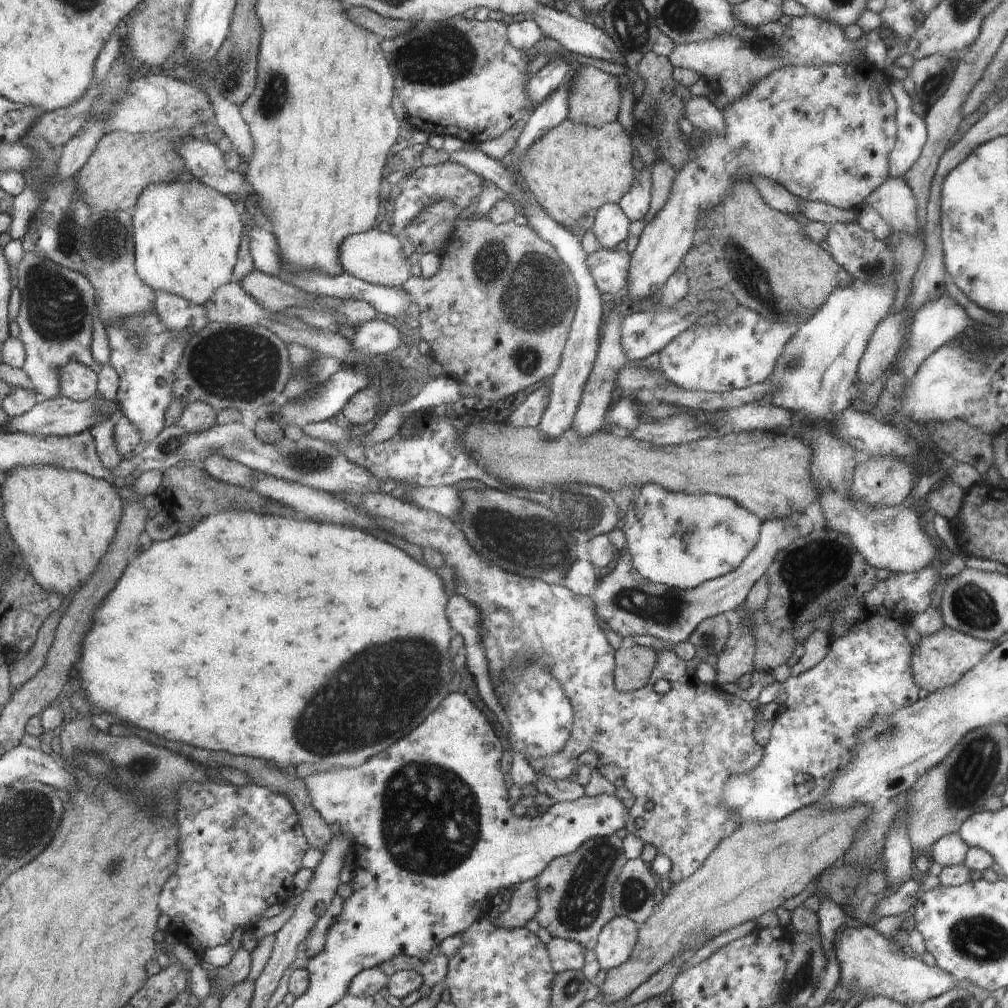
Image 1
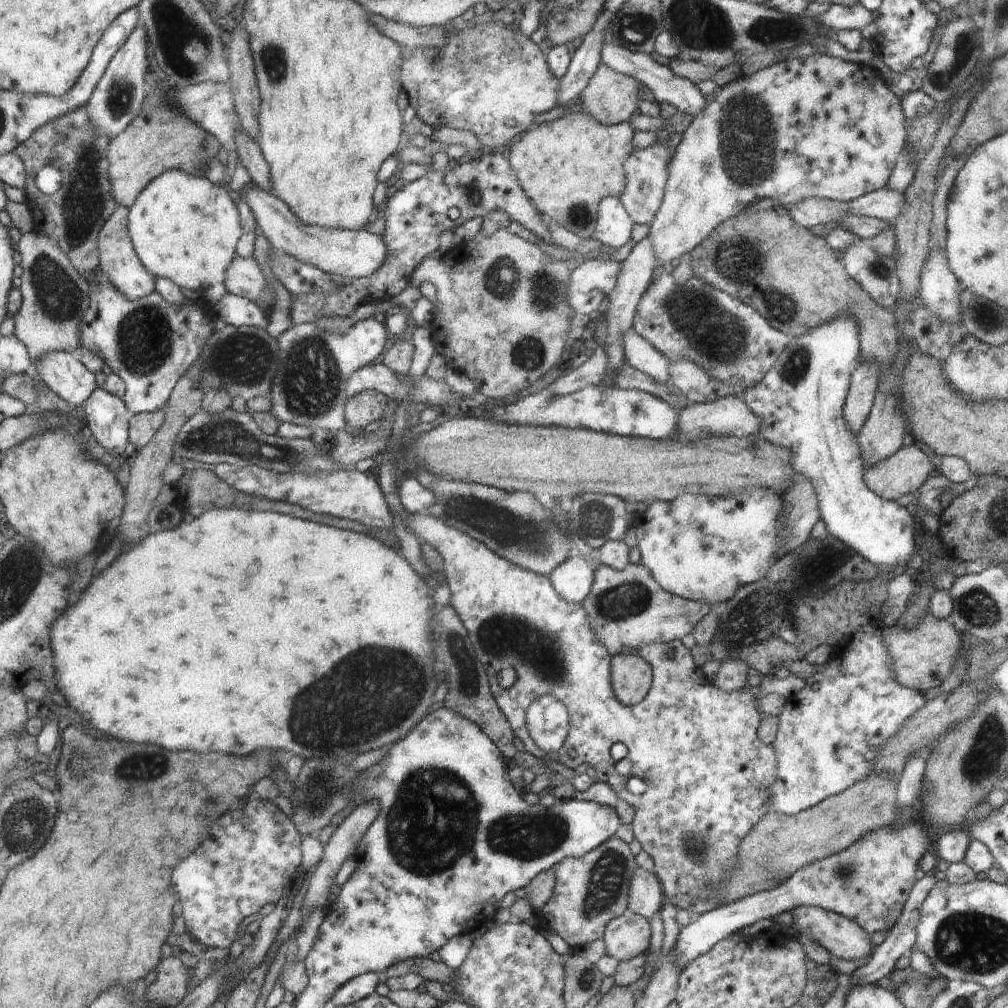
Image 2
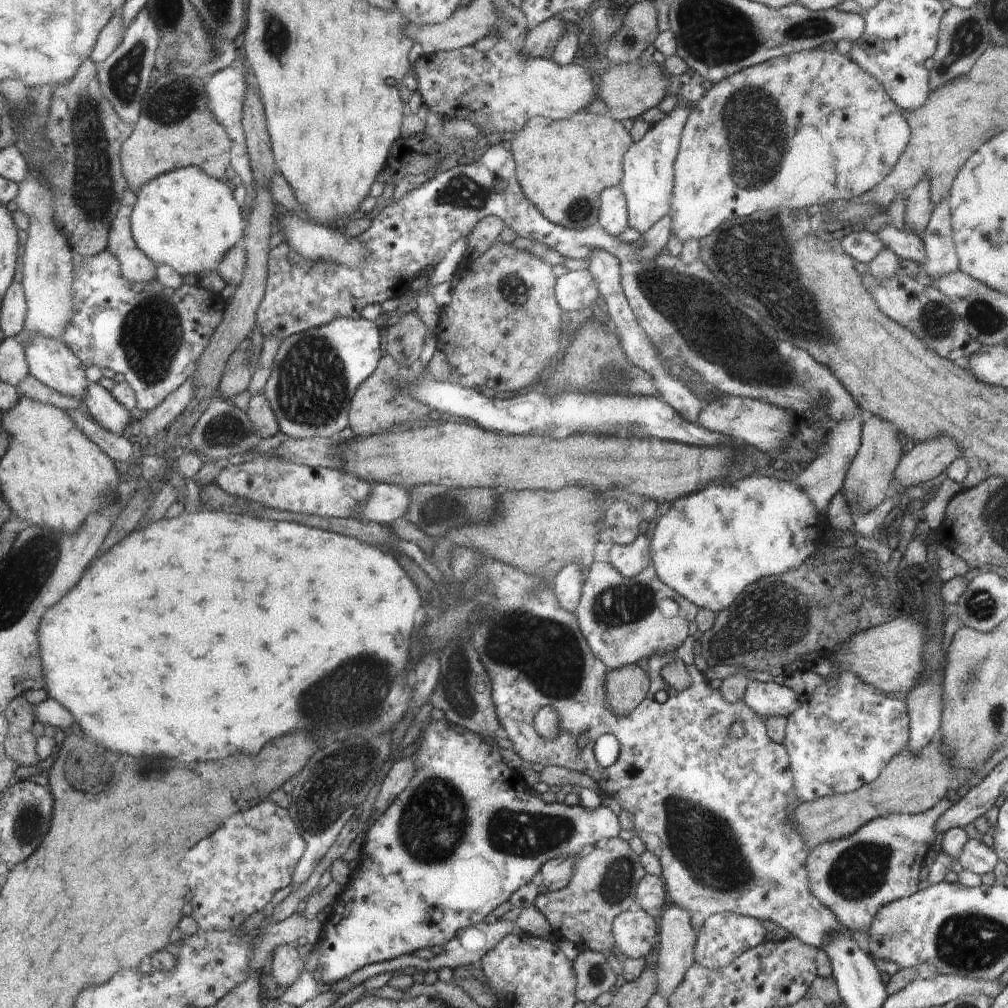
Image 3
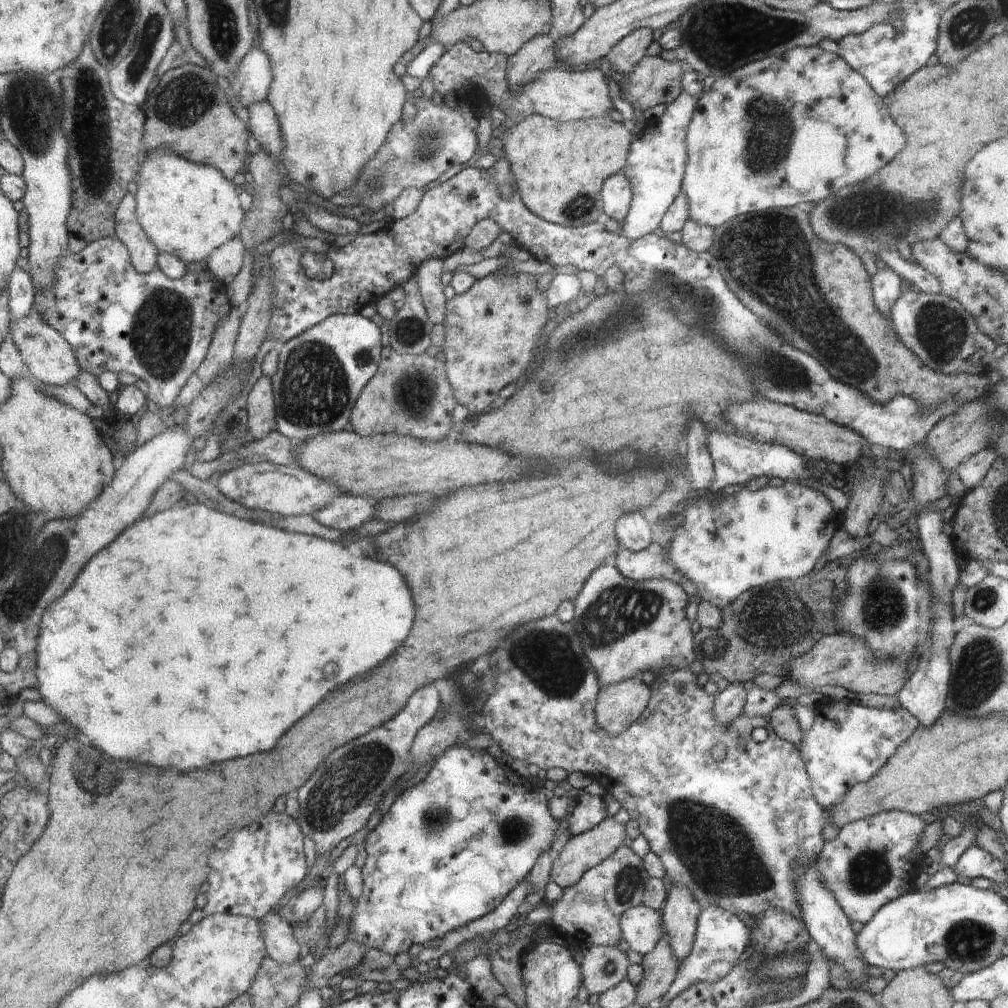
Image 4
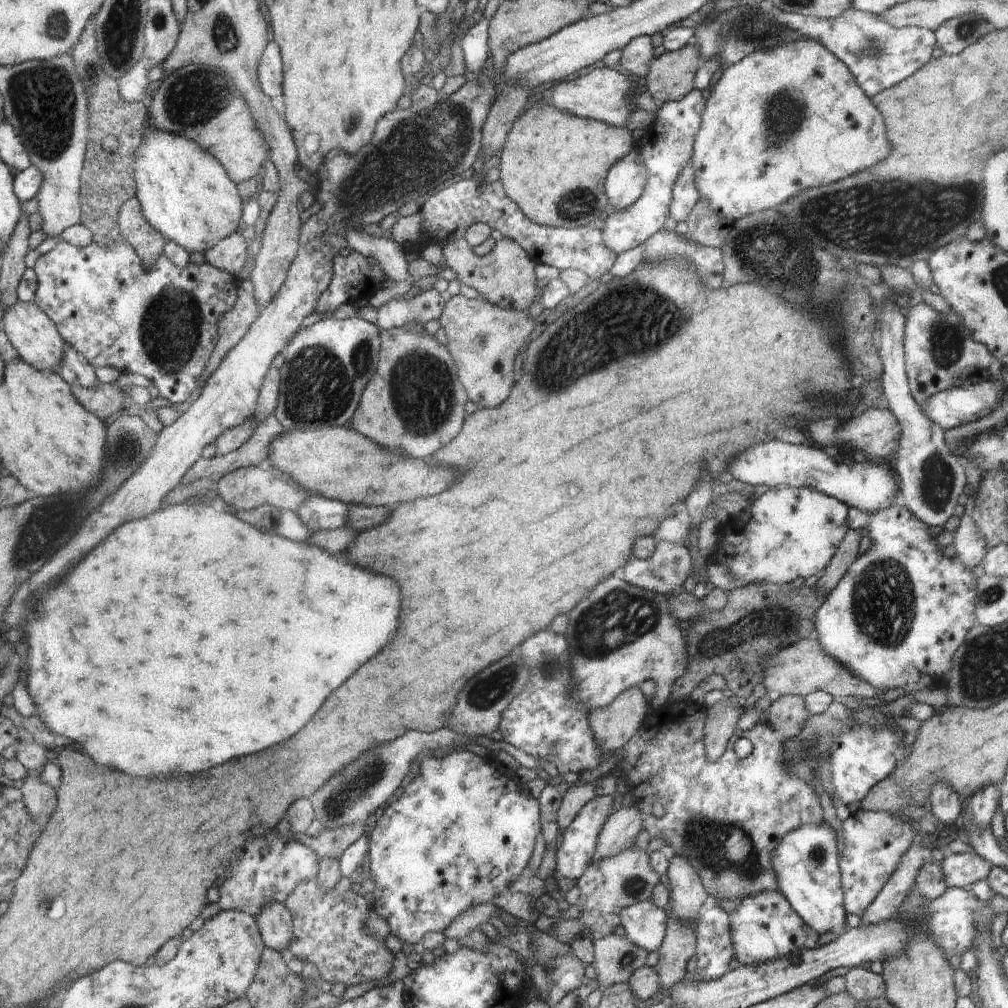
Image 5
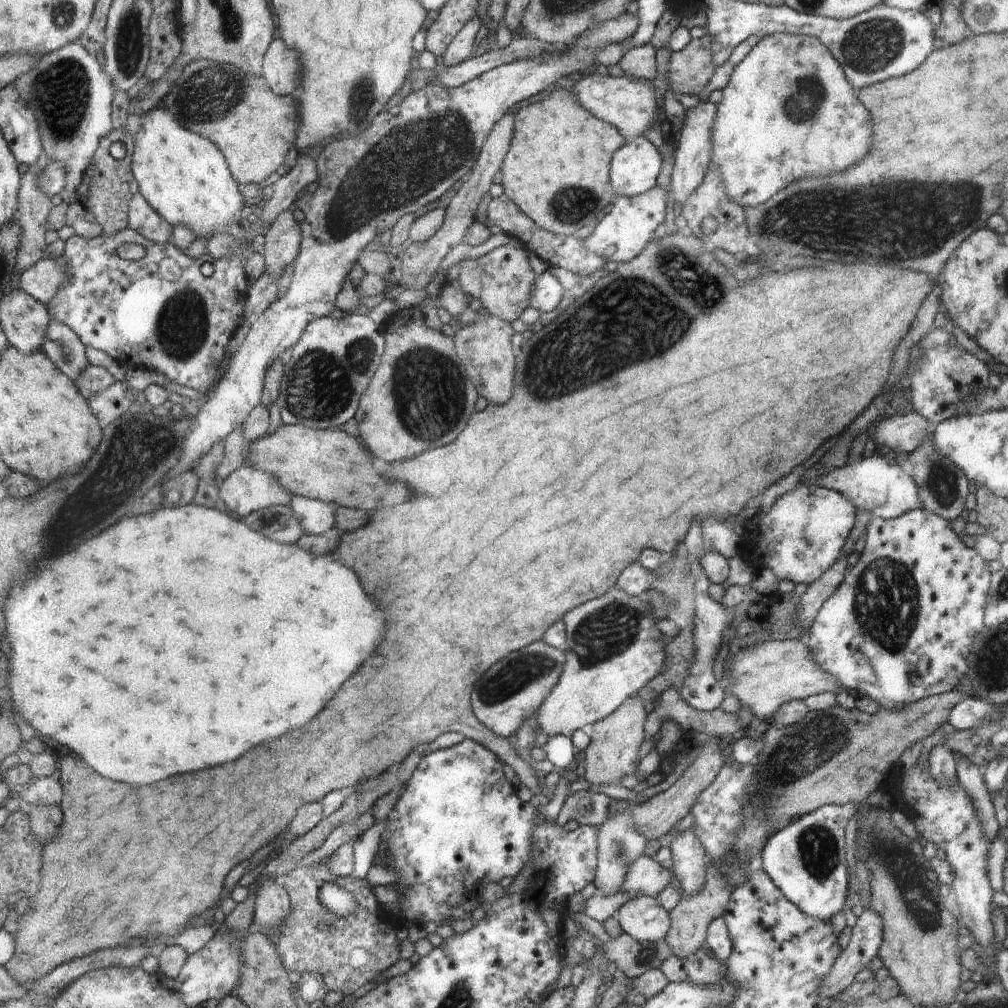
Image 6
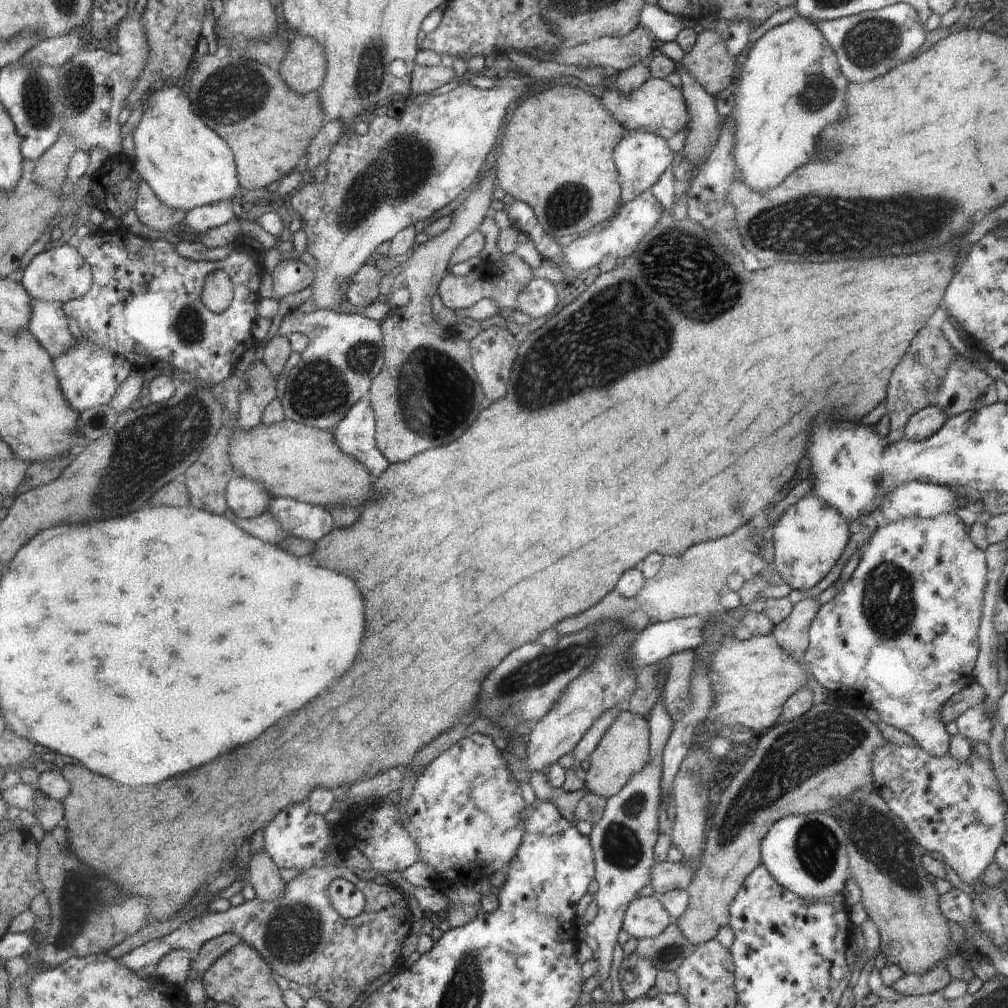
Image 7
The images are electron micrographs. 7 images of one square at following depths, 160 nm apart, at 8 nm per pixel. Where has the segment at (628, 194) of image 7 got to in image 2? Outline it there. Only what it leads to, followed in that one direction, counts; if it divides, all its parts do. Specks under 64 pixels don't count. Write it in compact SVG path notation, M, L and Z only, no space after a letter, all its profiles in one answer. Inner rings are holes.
M604 197L599 205L598 221L592 238L615 250L630 240L632 218L619 197Z

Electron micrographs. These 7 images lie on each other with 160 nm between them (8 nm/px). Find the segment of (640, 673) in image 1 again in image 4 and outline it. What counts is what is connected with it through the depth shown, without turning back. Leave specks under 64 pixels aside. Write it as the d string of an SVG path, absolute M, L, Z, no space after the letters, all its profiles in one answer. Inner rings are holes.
M635 676L600 688L595 718L608 735L618 737L643 715L650 701L650 688Z

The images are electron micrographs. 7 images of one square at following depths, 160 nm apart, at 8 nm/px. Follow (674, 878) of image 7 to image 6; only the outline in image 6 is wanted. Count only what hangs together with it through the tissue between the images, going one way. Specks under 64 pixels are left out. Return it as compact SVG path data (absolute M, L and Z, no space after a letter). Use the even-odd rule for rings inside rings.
M644 854L629 866L620 891L628 892L631 898L646 895L656 899L674 882L672 870Z

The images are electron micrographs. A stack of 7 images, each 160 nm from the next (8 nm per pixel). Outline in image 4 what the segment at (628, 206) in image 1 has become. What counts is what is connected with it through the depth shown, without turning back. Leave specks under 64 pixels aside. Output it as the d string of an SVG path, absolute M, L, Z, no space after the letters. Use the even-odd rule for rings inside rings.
M683 92L660 118L652 119L643 125L631 145L631 155L622 172L629 178L633 197L628 216L622 223L621 234L630 240L646 236L661 226L661 220L672 202L682 190L688 160L687 131L691 119L698 109L698 99Z

